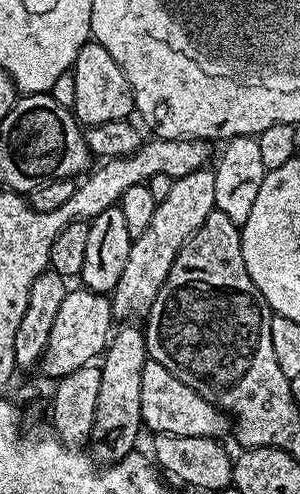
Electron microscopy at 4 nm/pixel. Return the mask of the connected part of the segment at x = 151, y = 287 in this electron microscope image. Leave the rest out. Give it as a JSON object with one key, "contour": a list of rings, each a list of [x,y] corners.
{"contour":[[[205,166],[201,170],[193,170],[191,174],[185,174],[173,182],[169,190],[169,198],[156,203],[153,218],[145,234],[131,241],[129,262],[125,262],[125,270],[121,270],[121,278],[114,292],[109,296],[112,317],[146,317],[181,246],[194,236],[201,222],[205,222],[205,218],[209,218],[209,214],[213,211],[216,211],[215,174],[210,167]]]}

